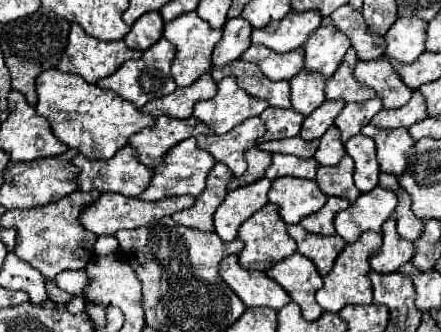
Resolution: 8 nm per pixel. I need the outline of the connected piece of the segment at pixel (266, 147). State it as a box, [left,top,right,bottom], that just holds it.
[259,135,319,159]

